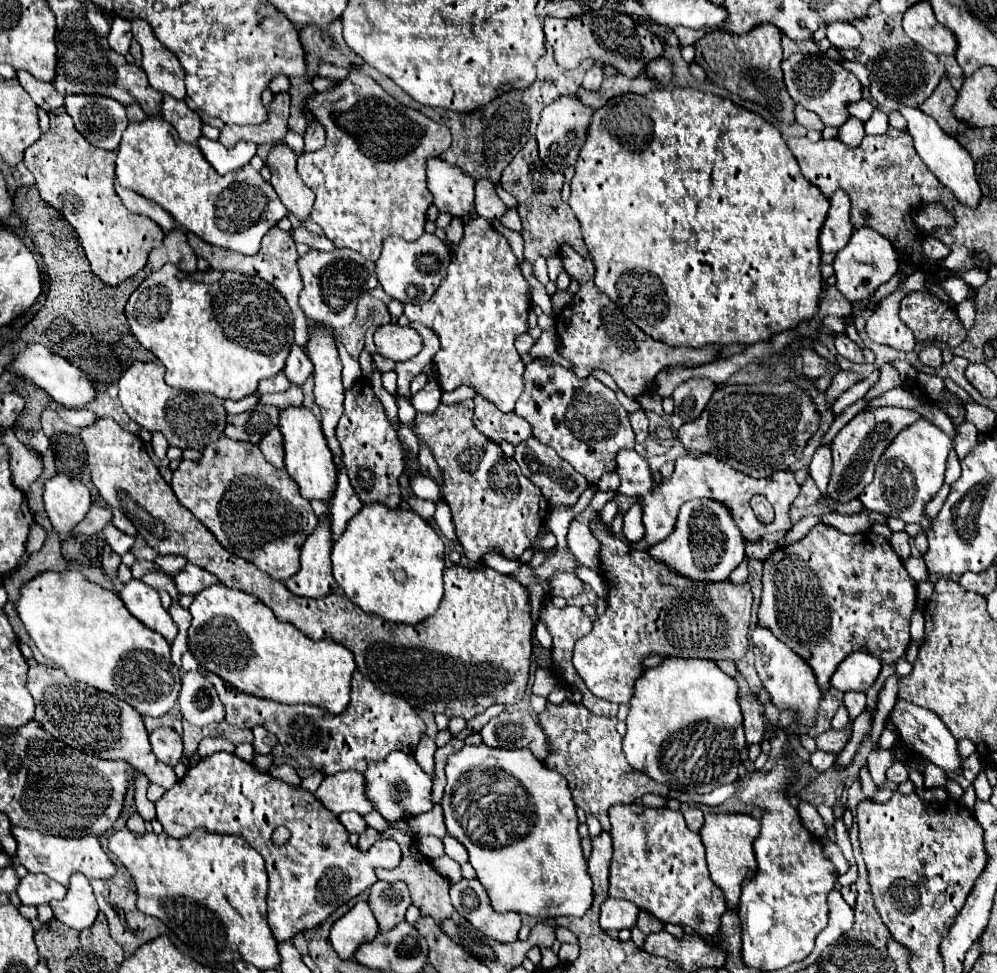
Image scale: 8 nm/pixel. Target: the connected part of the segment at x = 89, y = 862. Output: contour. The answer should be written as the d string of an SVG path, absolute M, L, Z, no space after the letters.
M10 827L12 835L18 843L16 861L22 863L30 873L46 873L54 881L68 885L68 879L74 871L84 873L88 879L108 879L114 875L114 863L108 859L104 849L98 843L98 837L84 835L78 839L66 839L66 837L54 837L54 835L42 835L38 831L30 831L24 827Z

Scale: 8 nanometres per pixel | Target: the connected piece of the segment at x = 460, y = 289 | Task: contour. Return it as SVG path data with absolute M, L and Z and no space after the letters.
M478 215L466 221L468 223L464 223L464 239L458 245L452 245L452 261L448 267L448 275L446 279L442 279L438 293L434 293L432 299L426 303L406 303L404 315L410 321L420 321L438 333L442 347L434 355L434 367L438 369L438 383L442 391L454 391L460 385L472 385L484 399L490 399L500 411L512 411L524 387L524 363L514 347L514 339L528 331L526 317L530 311L530 289L518 269L518 261L506 237L494 231L490 223Z

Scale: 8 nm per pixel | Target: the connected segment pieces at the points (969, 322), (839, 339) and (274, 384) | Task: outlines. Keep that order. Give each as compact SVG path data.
M968 299L968 301L964 301L964 303L960 303L958 305L958 317L960 317L960 321L962 321L962 325L964 325L964 329L972 329L972 325L974 325L974 303L972 303L972 299Z
M836 335L836 351L842 355L842 357L846 357L848 361L852 361L852 363L866 363L864 361L864 353L862 353L862 349L850 339L850 337L846 337L846 335Z
M278 373L270 379L262 379L262 383L258 385L258 393L266 395L266 393L282 393L282 391L288 391L290 389L290 381L284 373Z

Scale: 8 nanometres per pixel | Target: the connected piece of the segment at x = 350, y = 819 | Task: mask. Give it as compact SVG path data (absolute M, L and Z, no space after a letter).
M346 811L346 813L342 813L340 817L338 817L342 823L344 823L344 827L350 831L350 833L362 833L368 825L366 825L366 821L364 821L364 817L360 815L360 813L354 813L354 811Z

